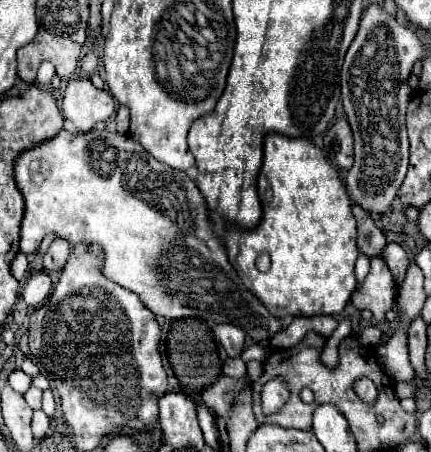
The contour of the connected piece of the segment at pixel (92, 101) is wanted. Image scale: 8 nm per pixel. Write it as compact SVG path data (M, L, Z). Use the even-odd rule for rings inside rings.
M88 77L70 79L62 99L62 113L78 131L90 131L114 113L114 97L106 89L94 87Z

